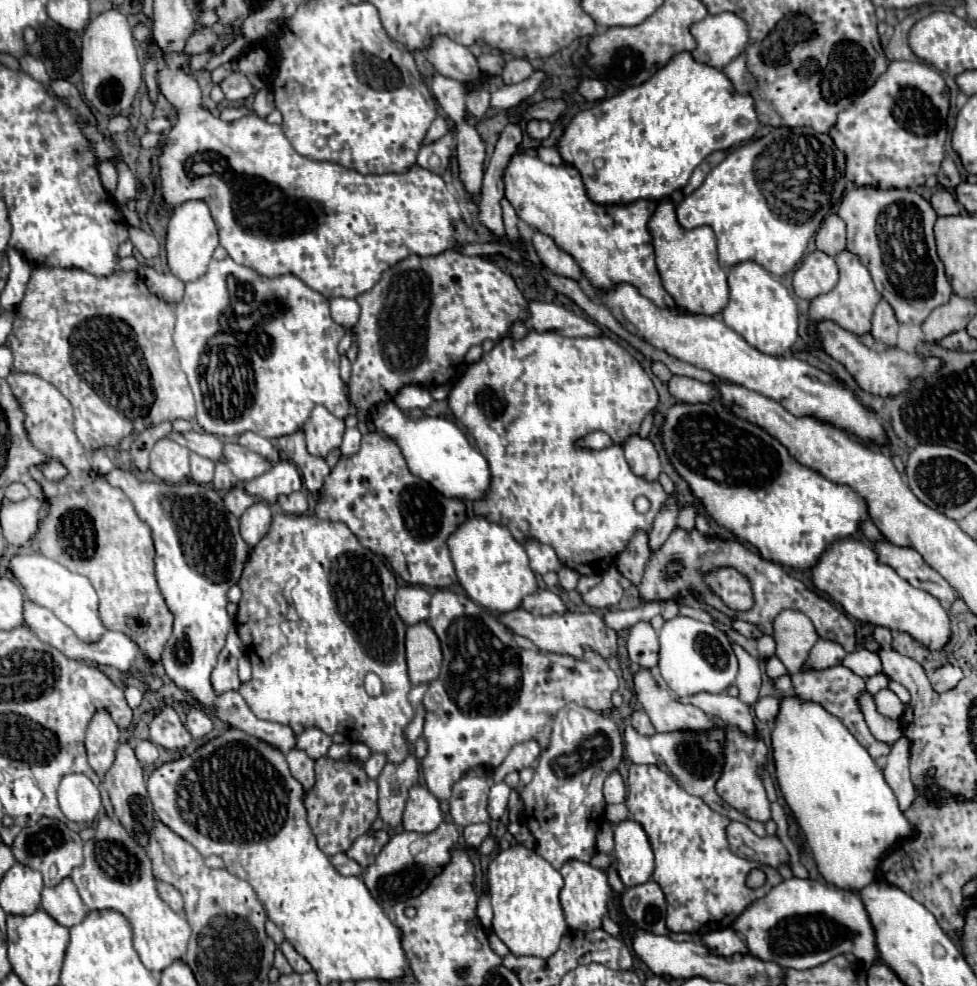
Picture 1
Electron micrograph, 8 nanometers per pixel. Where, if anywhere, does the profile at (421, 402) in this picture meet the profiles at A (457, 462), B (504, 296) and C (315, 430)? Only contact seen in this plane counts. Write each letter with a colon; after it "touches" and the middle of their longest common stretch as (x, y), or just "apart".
A: touches (399, 407)
B: touches (410, 384)
C: apart

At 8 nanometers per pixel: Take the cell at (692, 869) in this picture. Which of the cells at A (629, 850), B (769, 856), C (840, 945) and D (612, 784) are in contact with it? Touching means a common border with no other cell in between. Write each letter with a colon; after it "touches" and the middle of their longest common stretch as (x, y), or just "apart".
A: touches (648, 841)
B: touches (742, 856)
C: touches (753, 901)
D: touches (626, 791)

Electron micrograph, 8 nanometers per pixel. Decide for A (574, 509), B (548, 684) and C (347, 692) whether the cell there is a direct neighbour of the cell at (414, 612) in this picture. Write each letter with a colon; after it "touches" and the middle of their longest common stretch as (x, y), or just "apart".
A: apart
B: touches (428, 605)
C: touches (395, 607)

